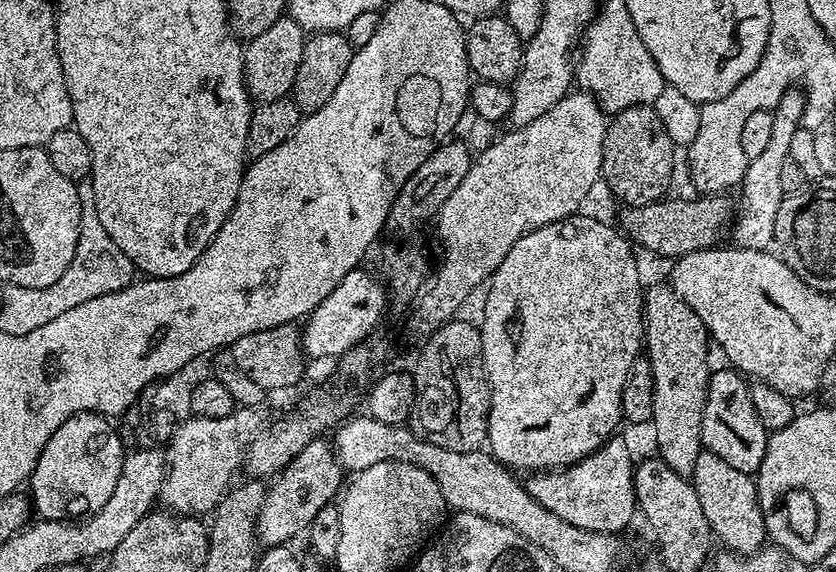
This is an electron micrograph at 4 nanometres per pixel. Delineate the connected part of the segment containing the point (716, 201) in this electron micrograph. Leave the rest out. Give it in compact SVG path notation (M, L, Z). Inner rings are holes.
M700 194L697 200L656 200L641 208L623 209L619 227L633 245L645 248L656 256L679 258L703 248L714 248L725 239L734 220L734 200L728 194Z

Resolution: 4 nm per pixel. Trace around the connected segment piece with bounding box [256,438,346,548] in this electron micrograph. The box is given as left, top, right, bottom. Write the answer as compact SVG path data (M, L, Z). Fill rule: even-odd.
M324 438L312 440L310 446L298 453L267 485L266 495L256 519L256 538L264 548L292 542L299 532L301 535L308 529L310 522L314 522L314 514L318 514L322 506L337 499L345 483L346 473L336 461L333 445L329 441L327 444L326 441Z

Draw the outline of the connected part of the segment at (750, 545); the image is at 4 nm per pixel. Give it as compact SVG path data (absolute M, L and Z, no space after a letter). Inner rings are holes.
M700 451L698 462L694 462L691 477L694 490L698 494L698 502L702 506L702 514L706 514L706 522L712 527L712 535L720 540L725 549L737 552L739 556L750 556L765 547L764 515L760 509L760 499L756 493L756 481L749 473L734 470L723 458L713 452Z

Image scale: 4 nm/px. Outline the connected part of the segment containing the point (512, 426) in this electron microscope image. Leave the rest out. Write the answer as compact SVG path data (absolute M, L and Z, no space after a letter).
M577 214L565 220L550 222L514 242L510 254L502 258L498 270L487 281L488 297L484 300L484 317L478 320L482 334L480 349L481 372L488 376L489 390L492 392L490 414L488 415L487 447L505 468L517 473L536 474L541 470L563 470L569 464L576 464L605 442L612 439L616 428L622 424L622 386L626 386L626 374L630 362L641 355L644 342L644 293L640 288L640 268L636 265L633 245L615 227L603 224L592 216Z

